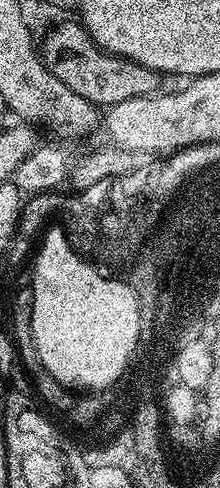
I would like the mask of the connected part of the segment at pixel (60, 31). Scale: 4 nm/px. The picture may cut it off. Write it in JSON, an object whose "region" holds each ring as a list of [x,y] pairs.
{"region":[[[78,21],[67,22],[49,31],[47,39],[41,42],[41,57],[65,88],[89,100],[96,108],[110,108],[121,104],[121,100],[150,98],[160,89],[161,75],[157,71],[102,50]]]}

